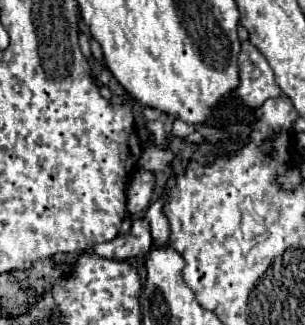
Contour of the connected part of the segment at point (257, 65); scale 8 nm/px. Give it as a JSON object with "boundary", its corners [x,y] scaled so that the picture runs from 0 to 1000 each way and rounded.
{"boundary":[[[816,129],[790,135],[784,265],[764,277],[764,289],[784,295],[823,332],[856,326],[875,302],[921,295],[921,271],[902,258],[889,203],[875,197],[869,172],[843,148],[823,148]]]}

